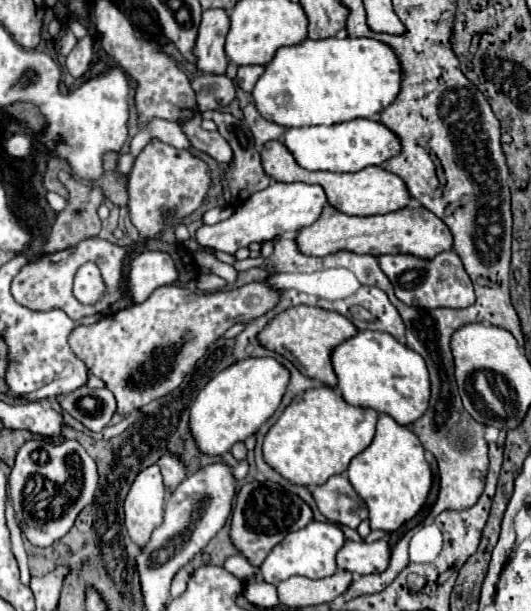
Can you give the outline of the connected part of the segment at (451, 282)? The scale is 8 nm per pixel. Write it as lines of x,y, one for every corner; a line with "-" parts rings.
449,250
437,254
433,260
423,260
413,254
385,254
379,256
379,266
391,280
395,288
395,296
417,308
469,308
475,304
473,284
463,268
461,258

